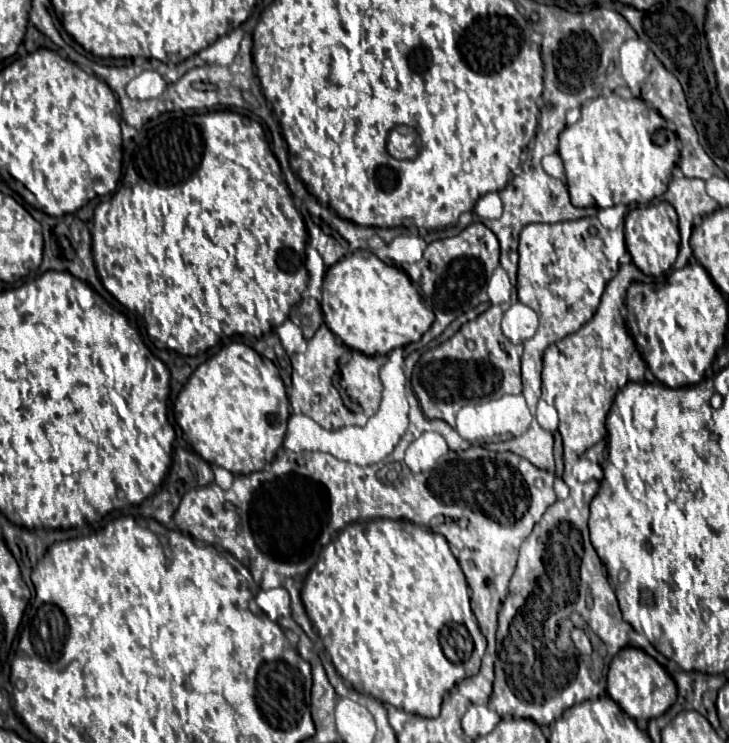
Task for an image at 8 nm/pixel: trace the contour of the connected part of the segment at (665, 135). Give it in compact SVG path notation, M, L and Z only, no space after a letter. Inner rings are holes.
M612 94L608 98L598 96L594 100L588 100L582 106L580 120L572 126L566 126L564 132L560 134L558 154L564 162L566 186L574 206L600 206L600 208L608 208L612 204L628 206L634 202L646 204L652 198L664 194L670 180L670 172L680 156L676 146L676 134L668 126L668 122L650 104L646 104L646 114L644 114L644 100L620 98L618 94Z

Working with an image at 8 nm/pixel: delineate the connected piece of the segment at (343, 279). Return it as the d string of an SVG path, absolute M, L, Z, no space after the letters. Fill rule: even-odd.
M356 250L328 268L322 288L324 324L352 350L366 356L388 354L394 348L418 342L434 322L434 314L424 308L418 288L408 274L382 262L370 250Z

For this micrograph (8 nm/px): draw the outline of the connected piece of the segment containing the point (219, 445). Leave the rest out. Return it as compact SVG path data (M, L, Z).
M232 342L208 362L196 368L196 372L190 376L190 380L176 398L174 416L178 426L182 428L182 438L206 462L222 466L232 474L252 474L254 470L260 470L266 462L272 462L278 448L282 446L290 416L290 404L276 366L268 358L256 354L246 344Z

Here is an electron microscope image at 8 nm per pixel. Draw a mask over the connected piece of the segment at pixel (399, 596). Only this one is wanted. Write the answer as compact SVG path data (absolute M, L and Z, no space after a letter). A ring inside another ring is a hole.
M376 518L370 522L354 522L320 552L300 594L306 614L318 630L336 672L360 694L424 718L438 718L444 694L458 680L478 672L486 640L478 624L472 622L466 578L442 534L424 530L408 520ZM442 646L446 650L460 648L464 660L448 660Z

